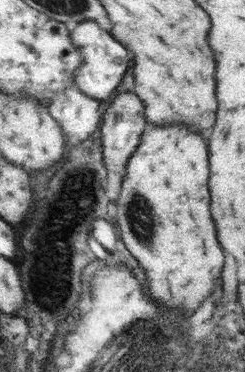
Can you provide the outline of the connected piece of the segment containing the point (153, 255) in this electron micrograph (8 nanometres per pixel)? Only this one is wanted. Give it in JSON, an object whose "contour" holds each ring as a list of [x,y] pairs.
{"contour":[[[183,125],[151,127],[126,163],[121,195],[115,204],[121,241],[147,271],[151,295],[165,307],[179,311],[195,312],[200,307],[199,301],[215,291],[225,263],[209,213],[207,179],[211,173],[203,141],[197,131]]]}

